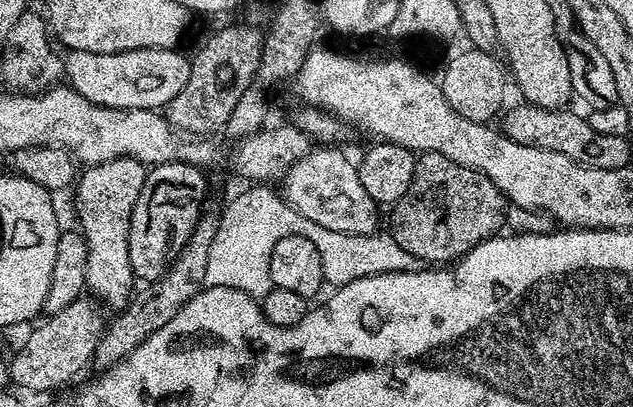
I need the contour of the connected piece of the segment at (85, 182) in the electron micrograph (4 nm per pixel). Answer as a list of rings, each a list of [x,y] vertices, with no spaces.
[[[117,157],[108,163],[91,165],[85,172],[86,174],[82,173],[77,178],[78,194],[74,197],[74,205],[78,208],[78,221],[82,224],[82,238],[86,240],[86,289],[89,296],[107,310],[110,308],[114,309],[113,311],[121,311],[126,308],[136,289],[136,278],[132,271],[132,263],[128,259],[128,227],[132,207],[136,207],[136,199],[140,199],[140,191],[144,187],[148,169],[134,157]]]

